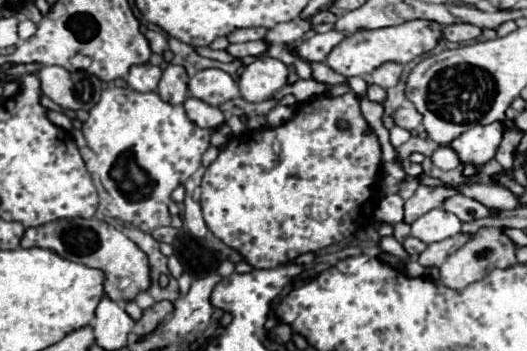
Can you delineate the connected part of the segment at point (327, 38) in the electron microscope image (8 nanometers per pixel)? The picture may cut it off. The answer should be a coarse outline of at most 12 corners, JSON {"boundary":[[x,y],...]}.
{"boundary":[[312,33],[292,47],[302,61],[324,61],[344,33]]}

